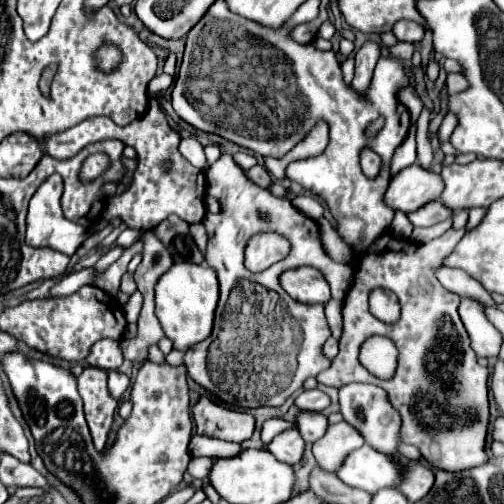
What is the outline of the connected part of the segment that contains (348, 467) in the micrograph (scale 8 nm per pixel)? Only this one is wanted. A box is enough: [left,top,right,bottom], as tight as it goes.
[336,445,402,493]

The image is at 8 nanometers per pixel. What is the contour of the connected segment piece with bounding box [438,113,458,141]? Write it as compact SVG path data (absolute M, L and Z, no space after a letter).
M448 113L446 117L444 117L444 121L442 121L442 125L440 125L440 131L438 131L438 137L442 139L442 141L448 141L448 137L450 137L450 133L454 131L454 127L456 127L456 115L454 113Z

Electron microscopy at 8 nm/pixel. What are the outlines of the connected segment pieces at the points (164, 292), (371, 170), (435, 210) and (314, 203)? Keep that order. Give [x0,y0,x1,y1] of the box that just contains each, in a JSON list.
[[156,263,218,351],[360,149,380,177],[408,199,452,227],[292,197,324,219]]

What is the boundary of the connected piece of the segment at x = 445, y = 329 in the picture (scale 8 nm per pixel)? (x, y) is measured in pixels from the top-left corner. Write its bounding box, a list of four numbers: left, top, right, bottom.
[316,229,488,471]

